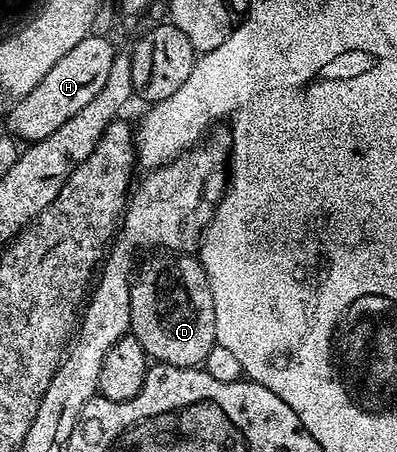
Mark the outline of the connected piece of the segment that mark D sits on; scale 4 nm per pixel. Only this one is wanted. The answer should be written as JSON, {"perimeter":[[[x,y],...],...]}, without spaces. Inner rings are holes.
{"perimeter":[[[156,252],[139,263],[131,281],[130,312],[132,316],[131,329],[134,337],[142,344],[149,359],[166,366],[178,368],[203,367],[206,356],[210,356],[210,348],[216,345],[216,335],[213,333],[212,308],[208,277],[204,275],[204,265],[199,257],[191,253]]]}

